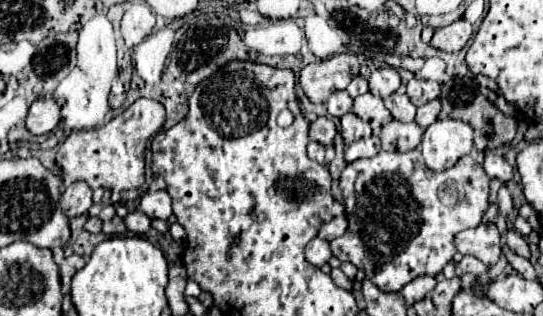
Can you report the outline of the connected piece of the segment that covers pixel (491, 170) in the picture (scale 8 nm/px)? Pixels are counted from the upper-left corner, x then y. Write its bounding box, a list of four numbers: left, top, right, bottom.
[484,153,514,183]

